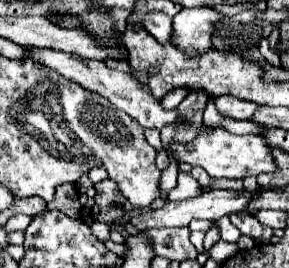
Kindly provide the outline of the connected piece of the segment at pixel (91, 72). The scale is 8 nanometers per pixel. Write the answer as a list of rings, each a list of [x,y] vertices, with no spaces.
[[[26,46],[24,48],[26,58],[48,66],[52,70],[56,70],[58,74],[62,74],[64,78],[84,86],[90,92],[96,92],[104,98],[108,98],[114,106],[118,106],[120,110],[124,110],[126,114],[130,114],[134,120],[138,120],[144,128],[162,128],[166,124],[178,122],[178,114],[176,110],[162,110],[160,102],[156,98],[152,98],[150,90],[146,86],[142,86],[136,78],[132,78],[130,74],[118,72],[118,70],[110,70],[104,62],[96,62],[96,60],[88,60],[88,58],[80,58],[78,54],[70,54],[70,52],[62,52],[62,50],[52,50],[52,48],[36,48],[36,46]]]

